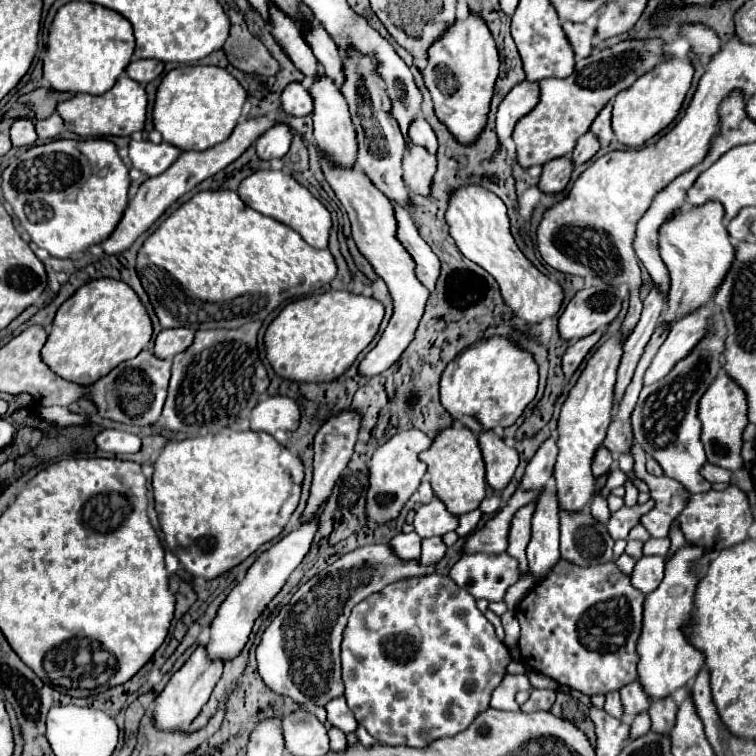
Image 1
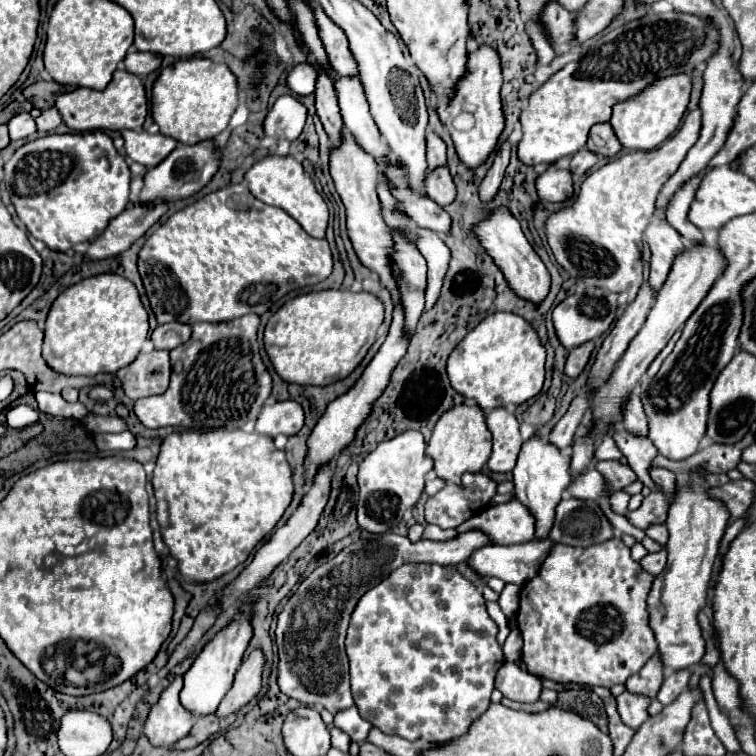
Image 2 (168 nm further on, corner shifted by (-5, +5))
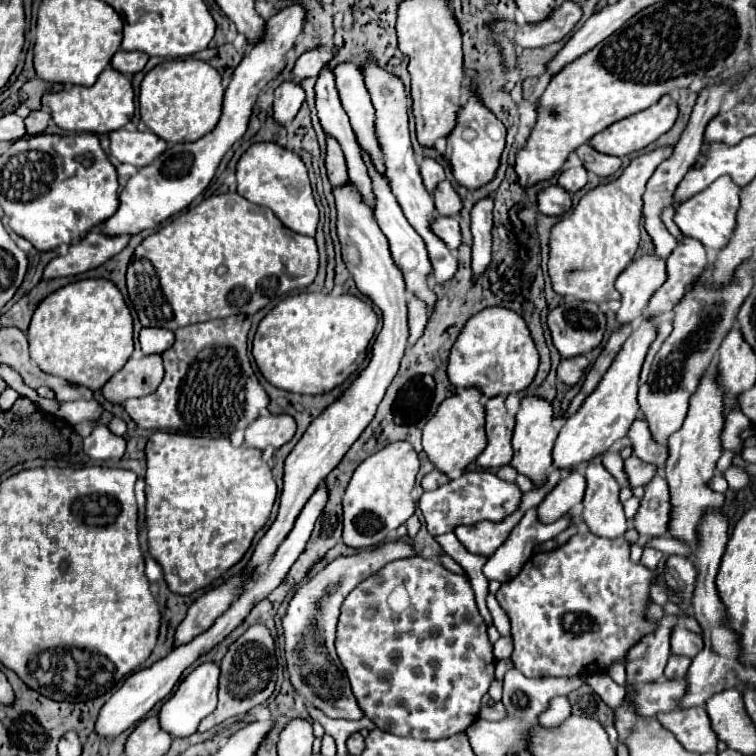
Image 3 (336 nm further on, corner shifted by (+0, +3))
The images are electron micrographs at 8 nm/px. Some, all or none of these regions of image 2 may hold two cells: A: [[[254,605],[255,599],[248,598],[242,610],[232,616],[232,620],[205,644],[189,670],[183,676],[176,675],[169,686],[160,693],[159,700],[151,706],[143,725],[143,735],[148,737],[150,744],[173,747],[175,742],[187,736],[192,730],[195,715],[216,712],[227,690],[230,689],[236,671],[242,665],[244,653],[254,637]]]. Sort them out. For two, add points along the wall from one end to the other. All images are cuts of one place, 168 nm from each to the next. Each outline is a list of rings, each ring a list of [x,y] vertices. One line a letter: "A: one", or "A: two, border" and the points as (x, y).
A: two, border (183, 676), (182, 686), (178, 695), (179, 700), (187, 709), (195, 714)

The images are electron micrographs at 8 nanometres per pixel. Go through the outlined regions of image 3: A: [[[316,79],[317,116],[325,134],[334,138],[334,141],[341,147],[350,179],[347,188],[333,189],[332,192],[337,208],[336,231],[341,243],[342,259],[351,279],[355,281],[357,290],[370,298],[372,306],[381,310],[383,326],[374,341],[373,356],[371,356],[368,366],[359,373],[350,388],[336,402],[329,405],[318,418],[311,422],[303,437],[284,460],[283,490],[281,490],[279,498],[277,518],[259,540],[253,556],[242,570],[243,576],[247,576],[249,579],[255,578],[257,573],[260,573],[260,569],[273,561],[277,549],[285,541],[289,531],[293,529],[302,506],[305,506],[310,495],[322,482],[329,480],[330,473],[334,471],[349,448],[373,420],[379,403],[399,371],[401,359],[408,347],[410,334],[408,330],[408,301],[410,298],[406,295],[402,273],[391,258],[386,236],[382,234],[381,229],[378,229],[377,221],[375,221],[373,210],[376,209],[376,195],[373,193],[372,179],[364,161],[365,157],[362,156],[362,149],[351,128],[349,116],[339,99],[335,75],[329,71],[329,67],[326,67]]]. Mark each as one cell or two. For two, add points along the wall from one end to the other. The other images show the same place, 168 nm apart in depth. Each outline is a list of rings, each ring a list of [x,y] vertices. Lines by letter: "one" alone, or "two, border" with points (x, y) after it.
A: two, border (350, 183), (360, 197), (361, 202), (372, 210)

